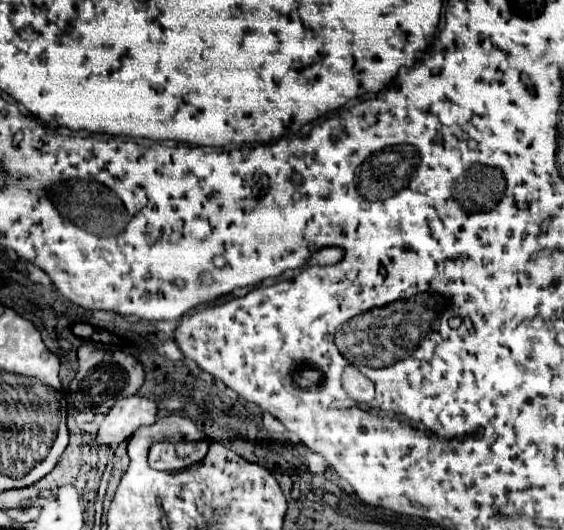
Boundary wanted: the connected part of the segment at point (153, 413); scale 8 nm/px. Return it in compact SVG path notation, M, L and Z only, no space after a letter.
M131 395L117 401L107 413L105 421L97 429L97 441L101 445L115 445L133 435L143 425L157 421L157 401L153 397Z

